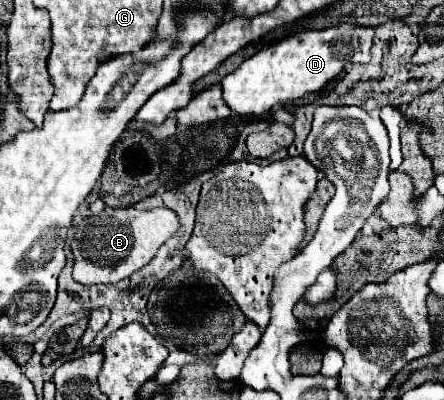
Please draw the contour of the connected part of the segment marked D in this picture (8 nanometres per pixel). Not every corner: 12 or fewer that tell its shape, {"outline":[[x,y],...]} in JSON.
{"outline":[[372,28],[290,34],[222,80],[236,114],[318,92],[346,60],[370,62]]}

